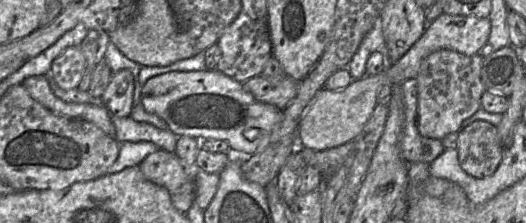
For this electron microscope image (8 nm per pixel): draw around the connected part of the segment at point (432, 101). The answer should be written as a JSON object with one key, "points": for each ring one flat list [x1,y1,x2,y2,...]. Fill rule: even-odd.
{"points":[[448,49,437,50,423,60,416,76,417,128,422,136,441,140,450,133,458,133,462,122,481,109,481,97,486,91,481,80,482,61,479,54,466,56]]}

